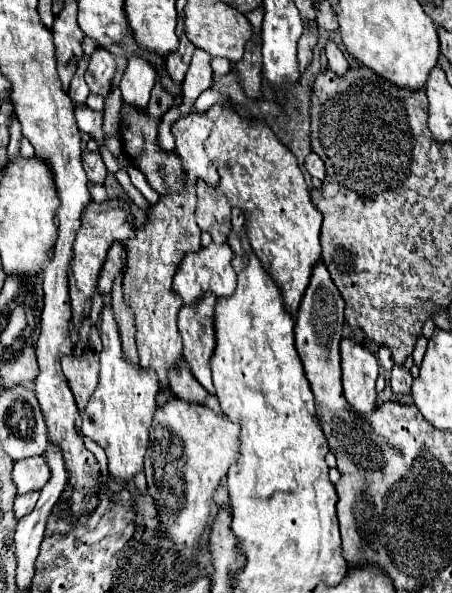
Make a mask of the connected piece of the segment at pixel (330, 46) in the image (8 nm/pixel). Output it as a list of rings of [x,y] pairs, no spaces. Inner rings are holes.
[[[334,42],[326,44],[326,56],[328,56],[328,68],[334,74],[346,74],[348,72],[350,64],[348,64],[348,60],[344,58],[344,54],[340,52],[340,48]]]

